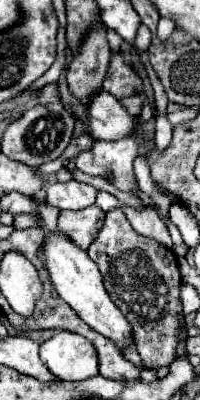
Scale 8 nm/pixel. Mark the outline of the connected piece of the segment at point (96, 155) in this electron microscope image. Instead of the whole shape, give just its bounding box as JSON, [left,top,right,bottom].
[74,131,140,191]

